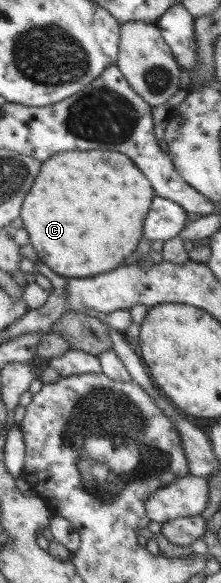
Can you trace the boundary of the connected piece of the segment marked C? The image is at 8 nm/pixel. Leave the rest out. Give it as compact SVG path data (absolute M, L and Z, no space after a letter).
M68 150L64 153L56 153L49 156L41 164L40 174L35 178L32 188L24 197L24 204L21 206L22 214L19 214L24 220L24 230L30 234L30 242L36 249L36 254L42 264L50 267L56 274L63 277L84 278L102 274L112 270L117 265L122 265L126 260L132 259L136 246L143 238L142 224L144 218L150 210L152 200L155 198L155 191L152 190L150 181L144 176L144 173L126 156L118 151L112 150Z

